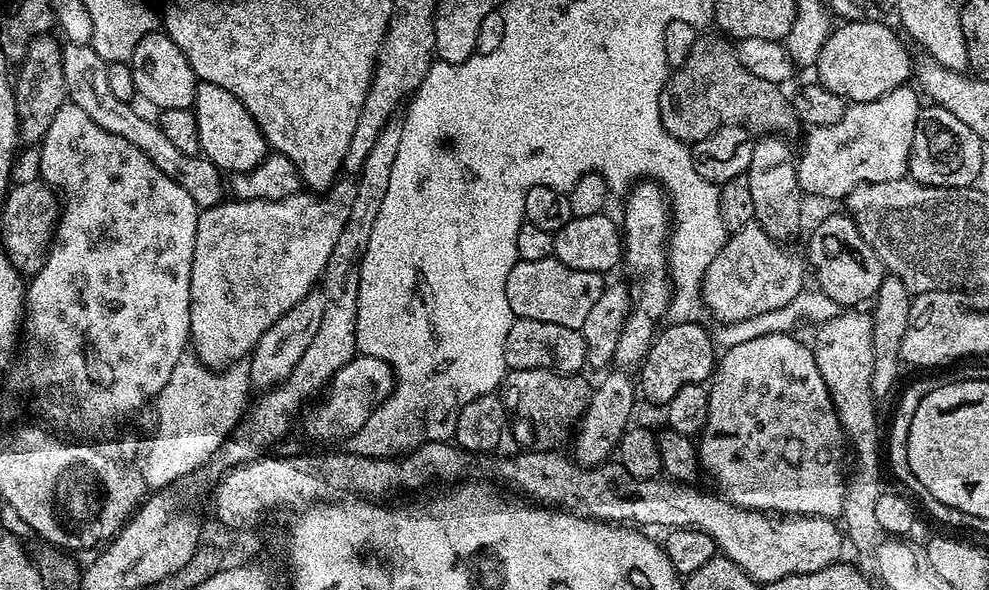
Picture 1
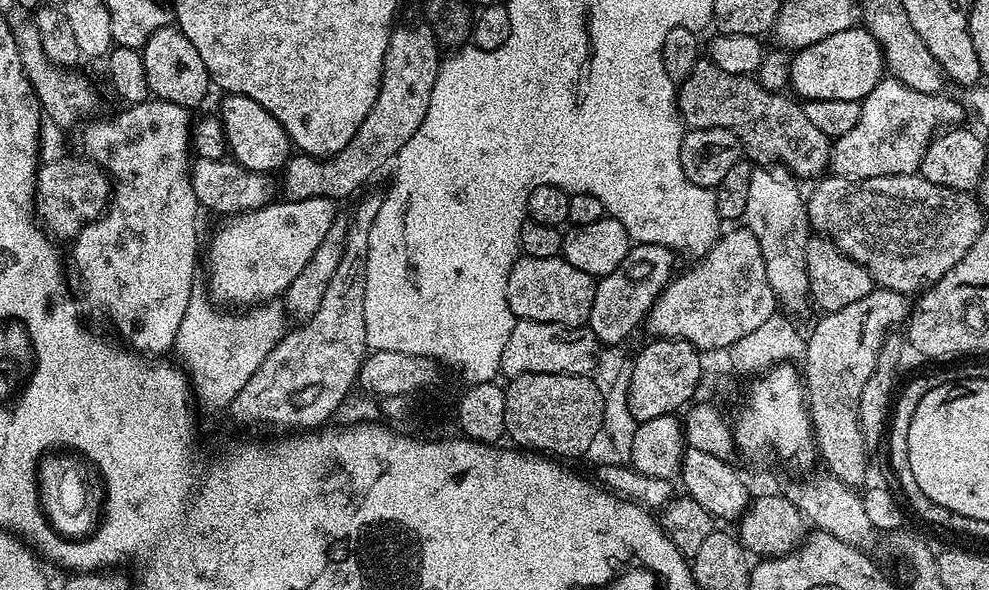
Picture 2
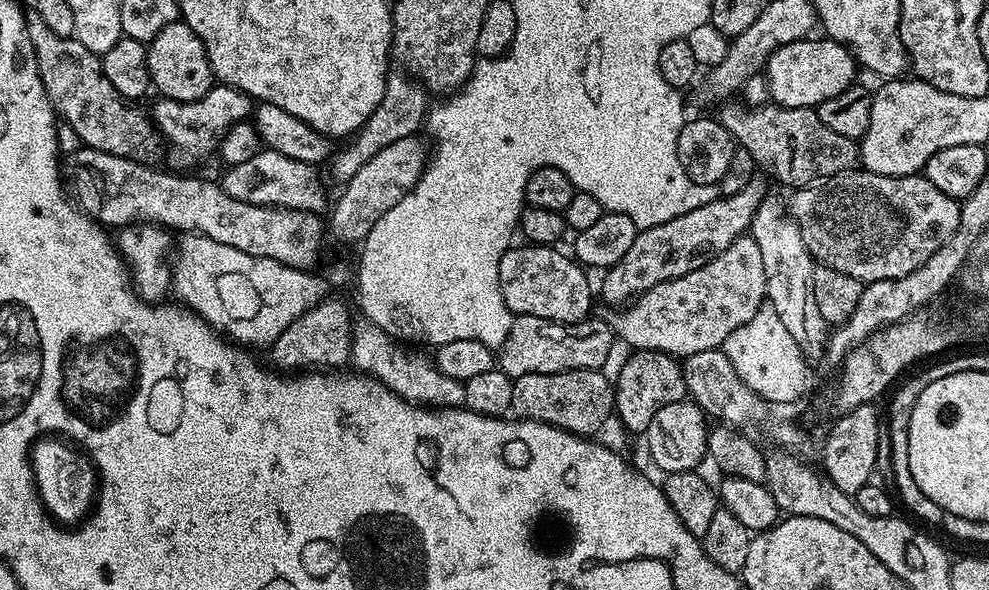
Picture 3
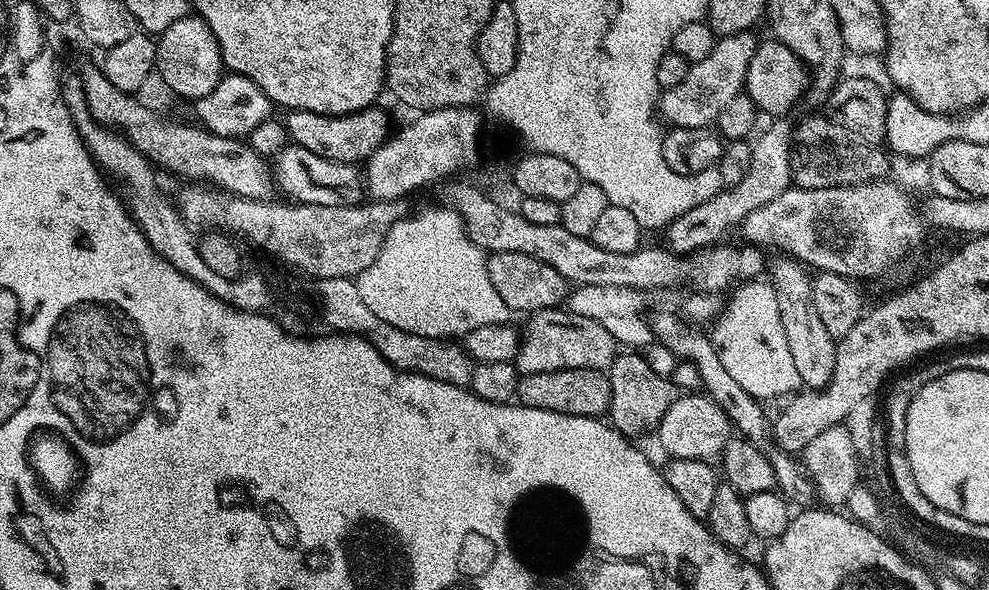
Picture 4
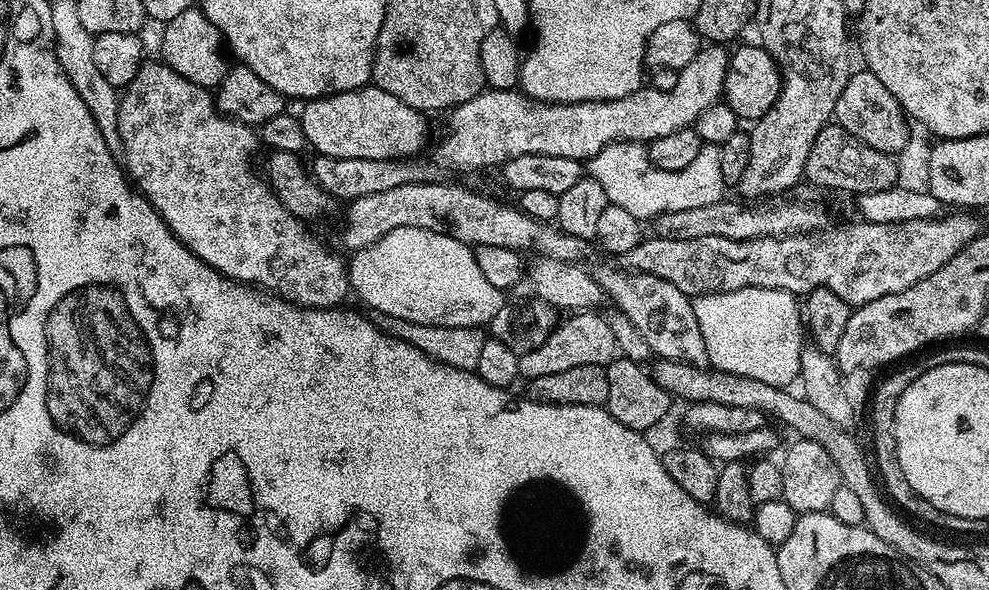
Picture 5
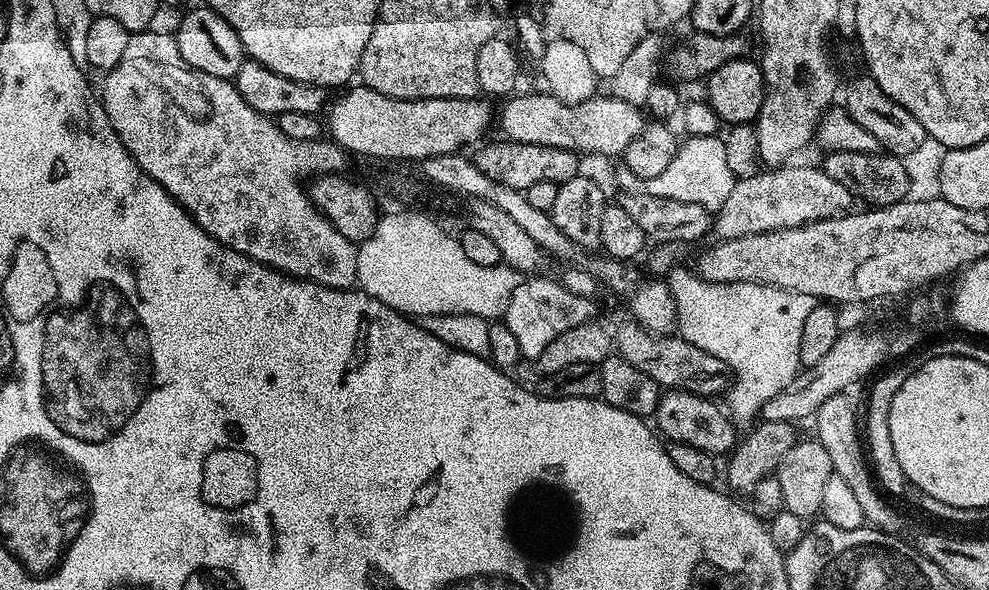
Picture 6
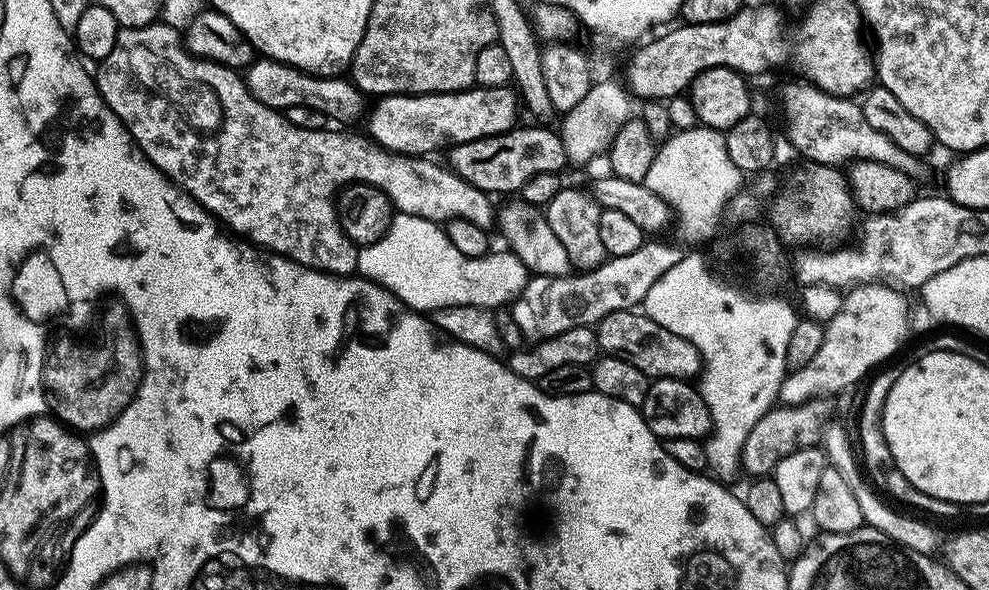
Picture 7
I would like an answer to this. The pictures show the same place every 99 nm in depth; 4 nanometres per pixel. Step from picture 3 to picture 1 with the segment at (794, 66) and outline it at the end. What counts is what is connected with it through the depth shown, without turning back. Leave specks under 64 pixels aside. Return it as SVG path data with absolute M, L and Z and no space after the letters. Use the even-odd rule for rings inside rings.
M850 20L833 27L817 57L814 71L826 90L861 104L882 98L892 88L909 83L914 64L899 38L879 20Z

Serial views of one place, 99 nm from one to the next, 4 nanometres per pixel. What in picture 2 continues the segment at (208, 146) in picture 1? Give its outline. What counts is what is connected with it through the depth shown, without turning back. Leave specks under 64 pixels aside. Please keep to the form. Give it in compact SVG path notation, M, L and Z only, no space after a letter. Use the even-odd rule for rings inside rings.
M231 94L223 97L224 105L218 109L220 123L224 126L224 136L228 139L228 150L231 159L235 160L249 172L267 172L269 174L283 169L284 165L292 159L294 155L294 145L286 130L254 98L245 96L234 96Z

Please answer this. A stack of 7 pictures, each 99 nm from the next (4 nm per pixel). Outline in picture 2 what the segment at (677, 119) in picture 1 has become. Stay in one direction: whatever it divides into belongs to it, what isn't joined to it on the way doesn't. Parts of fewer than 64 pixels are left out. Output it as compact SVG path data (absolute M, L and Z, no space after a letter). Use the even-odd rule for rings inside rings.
M701 58L694 70L690 70L688 77L678 84L678 111L688 128L725 128L737 136L743 155L753 165L787 168L797 178L823 177L832 158L830 137L822 134L822 130L817 130L807 120L803 107L795 102L797 103L791 95L763 89L751 75L739 76L726 74L726 70L718 70L718 66L714 66L707 58Z

